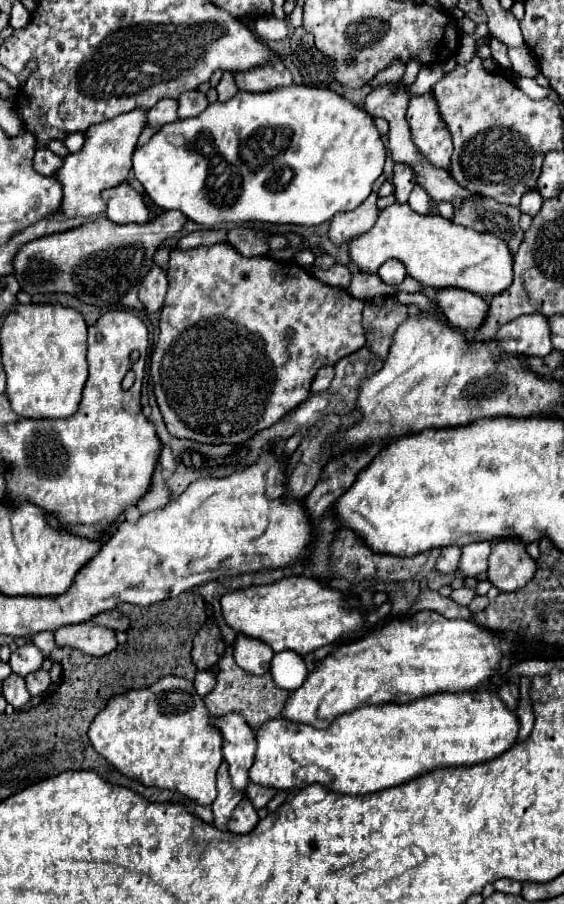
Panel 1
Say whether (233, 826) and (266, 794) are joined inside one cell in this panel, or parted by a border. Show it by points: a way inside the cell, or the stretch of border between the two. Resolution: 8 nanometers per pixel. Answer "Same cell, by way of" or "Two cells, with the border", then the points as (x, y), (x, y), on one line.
Two cells, with the border (245, 798), (250, 799), (250, 804), (253, 804), (253, 807), (257, 810)

